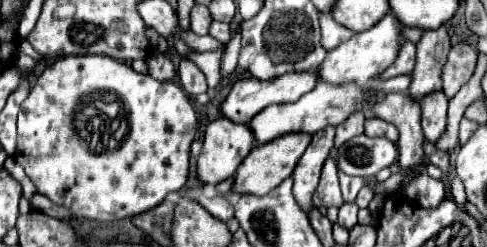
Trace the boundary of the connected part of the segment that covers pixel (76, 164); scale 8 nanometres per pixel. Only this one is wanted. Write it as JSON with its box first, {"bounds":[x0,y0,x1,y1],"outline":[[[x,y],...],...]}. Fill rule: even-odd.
{"bounds":[16,56,198,222],"outline":[[[64,56],[56,58],[50,62],[40,78],[36,80],[32,92],[24,100],[20,114],[18,114],[18,146],[16,146],[16,162],[24,168],[26,176],[32,180],[36,190],[50,198],[54,204],[70,210],[76,218],[86,218],[86,220],[100,220],[100,222],[112,222],[112,220],[122,220],[128,216],[136,216],[142,212],[148,212],[150,208],[156,208],[168,192],[180,190],[188,182],[190,174],[190,144],[196,138],[196,126],[198,118],[194,112],[194,106],[190,98],[184,94],[184,90],[176,82],[160,82],[154,80],[150,74],[138,74],[134,72],[126,62],[112,60],[110,56]],[[102,102],[116,102],[118,110],[104,110],[100,104]]]}

